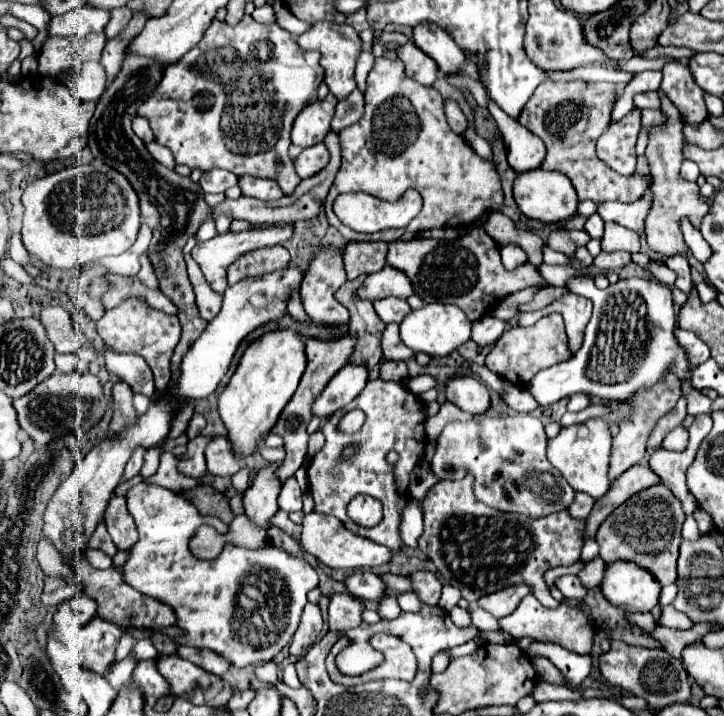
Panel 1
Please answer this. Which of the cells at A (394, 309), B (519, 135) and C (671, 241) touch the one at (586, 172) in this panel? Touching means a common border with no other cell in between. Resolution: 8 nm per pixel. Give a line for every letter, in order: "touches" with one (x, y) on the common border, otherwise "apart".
A: apart
B: touches (537, 137)
C: touches (651, 180)

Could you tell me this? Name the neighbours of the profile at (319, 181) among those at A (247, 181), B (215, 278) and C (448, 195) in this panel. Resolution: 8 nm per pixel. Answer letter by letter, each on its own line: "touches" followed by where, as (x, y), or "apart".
A: touches (257, 198)
B: touches (276, 224)
C: touches (336, 171)

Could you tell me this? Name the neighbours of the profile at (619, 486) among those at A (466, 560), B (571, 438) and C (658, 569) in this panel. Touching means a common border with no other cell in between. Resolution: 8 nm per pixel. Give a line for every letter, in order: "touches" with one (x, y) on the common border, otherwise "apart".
A: touches (583, 530)
B: touches (605, 492)
C: touches (622, 503)

